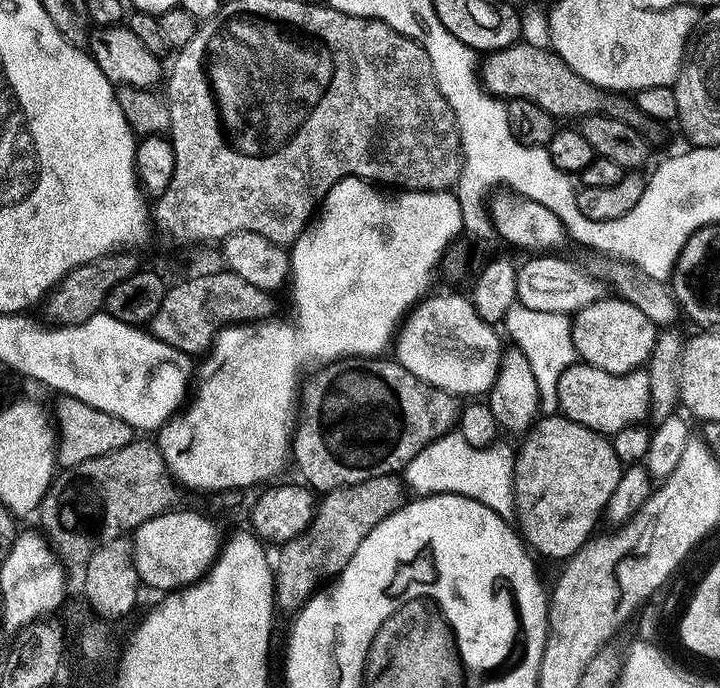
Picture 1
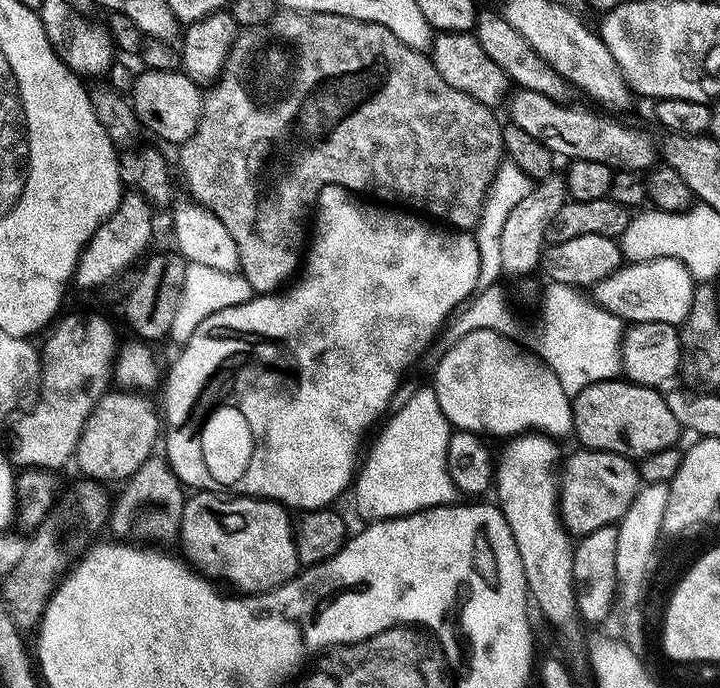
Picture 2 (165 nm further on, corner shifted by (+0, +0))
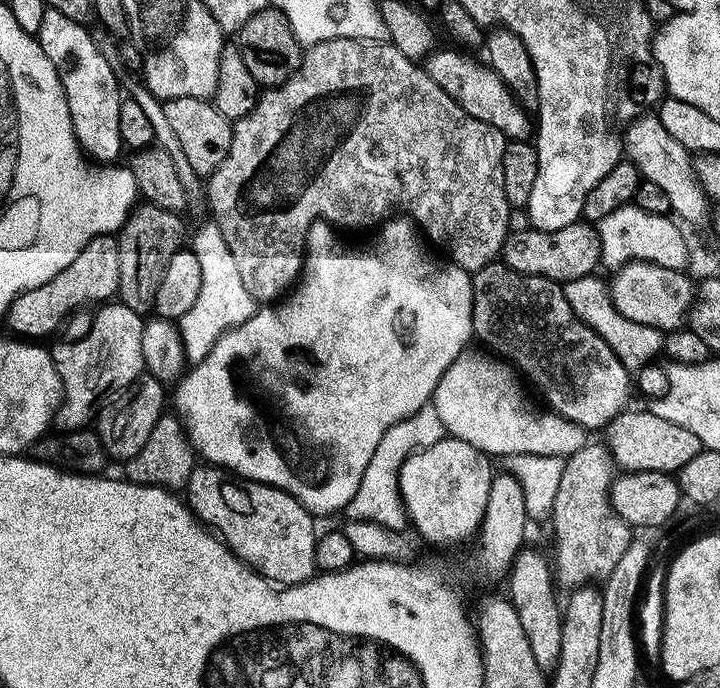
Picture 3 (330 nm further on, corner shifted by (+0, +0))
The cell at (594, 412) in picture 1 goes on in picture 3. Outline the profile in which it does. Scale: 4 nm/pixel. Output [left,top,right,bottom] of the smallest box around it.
[606,410,702,473]

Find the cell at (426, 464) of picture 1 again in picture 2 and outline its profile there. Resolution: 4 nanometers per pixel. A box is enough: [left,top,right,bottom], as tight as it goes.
[350,387,458,522]

